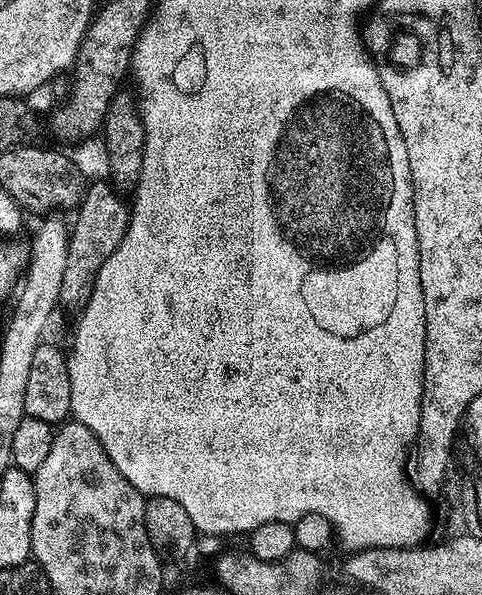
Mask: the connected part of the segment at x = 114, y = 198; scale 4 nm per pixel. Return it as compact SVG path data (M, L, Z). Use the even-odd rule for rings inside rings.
M103 180L85 185L82 199L73 213L74 222L72 220L69 225L68 264L60 287L60 300L73 310L81 309L86 304L94 289L95 274L104 262L108 262L108 258L112 258L130 225L131 205L122 201L123 193L113 183Z

